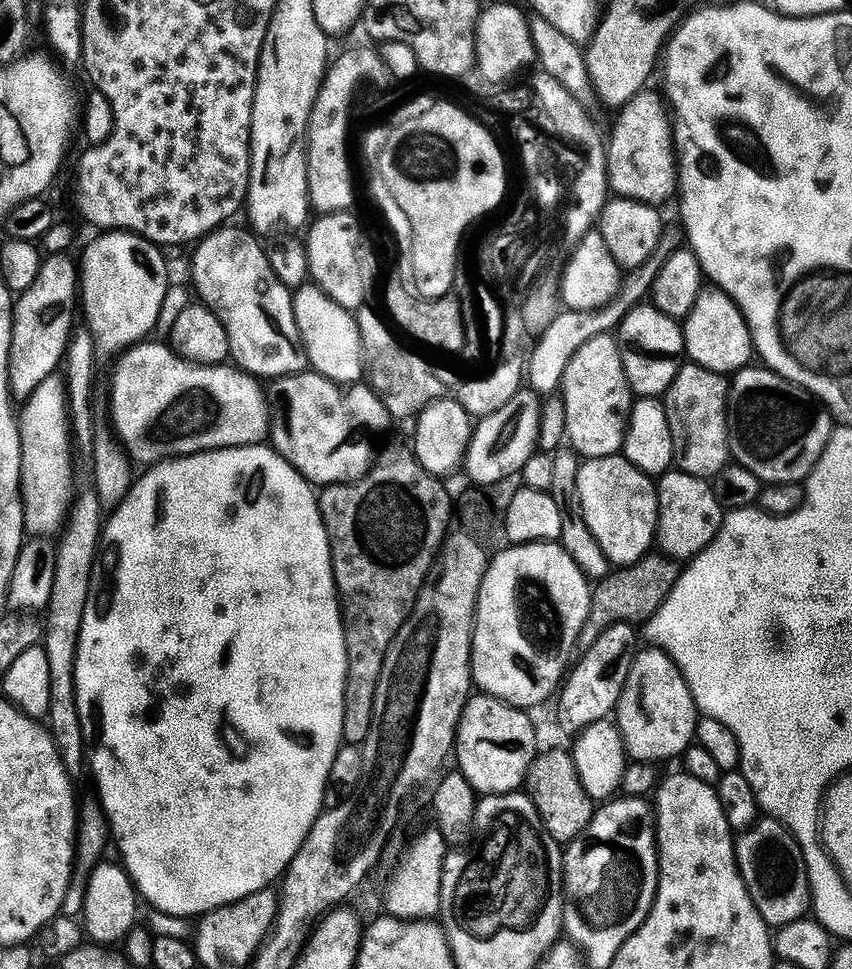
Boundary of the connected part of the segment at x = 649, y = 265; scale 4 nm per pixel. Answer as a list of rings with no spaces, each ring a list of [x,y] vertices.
[[[669,238],[661,239],[660,244],[654,250],[654,254],[646,262],[642,262],[642,266],[637,268],[629,268],[623,273],[620,281],[620,289],[618,294],[614,294],[614,298],[610,298],[610,302],[606,302],[601,308],[595,308],[594,310],[560,310],[557,311],[556,316],[550,322],[550,326],[546,326],[546,330],[539,333],[536,345],[533,346],[532,352],[530,348],[530,355],[526,360],[526,384],[531,391],[535,392],[537,396],[541,398],[547,398],[561,391],[564,383],[564,374],[566,372],[566,366],[570,364],[570,358],[574,358],[574,354],[578,352],[586,344],[586,342],[598,338],[599,336],[606,336],[615,333],[621,322],[626,318],[626,314],[630,310],[639,306],[639,304],[645,303],[651,297],[652,287],[654,282],[658,278],[658,274],[665,262],[671,258],[676,251],[678,251],[678,244],[674,241],[668,240]]]

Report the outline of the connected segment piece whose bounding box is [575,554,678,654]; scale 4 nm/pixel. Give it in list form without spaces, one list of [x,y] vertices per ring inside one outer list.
[[[649,554],[637,564],[625,564],[609,571],[603,580],[592,588],[590,614],[586,614],[586,622],[582,626],[582,634],[578,634],[575,651],[583,654],[610,630],[615,624],[630,624],[633,626],[647,625],[652,619],[654,610],[661,608],[666,602],[672,588],[676,585],[677,569],[671,559],[660,554]]]

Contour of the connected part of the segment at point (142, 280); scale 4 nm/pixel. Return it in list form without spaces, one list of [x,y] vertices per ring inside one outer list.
[[[115,230],[109,231],[107,234],[100,234],[96,241],[89,246],[89,248],[83,249],[82,256],[84,256],[84,264],[82,260],[82,316],[84,314],[86,321],[86,327],[89,332],[92,333],[93,341],[101,353],[104,352],[116,352],[126,350],[131,346],[135,346],[141,342],[147,341],[148,336],[156,328],[156,323],[160,320],[160,311],[164,308],[164,299],[168,296],[168,264],[164,261],[164,256],[159,247],[145,240],[144,237],[136,235],[134,232],[117,232]]]

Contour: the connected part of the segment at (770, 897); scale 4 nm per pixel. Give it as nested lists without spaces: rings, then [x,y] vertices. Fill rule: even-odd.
[[[760,818],[751,829],[739,833],[735,846],[740,876],[758,914],[768,923],[769,929],[779,930],[809,915],[812,887],[808,881],[808,867],[795,834],[785,824],[780,820]]]

